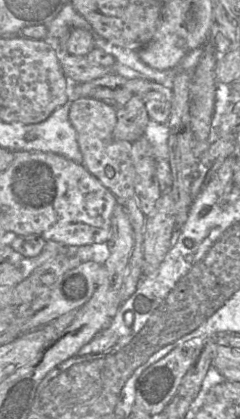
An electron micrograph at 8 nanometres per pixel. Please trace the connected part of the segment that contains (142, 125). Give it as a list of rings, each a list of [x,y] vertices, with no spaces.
[[[134,95],[117,108],[117,122],[113,130],[113,138],[117,141],[135,142],[145,133],[150,120],[143,99]]]

